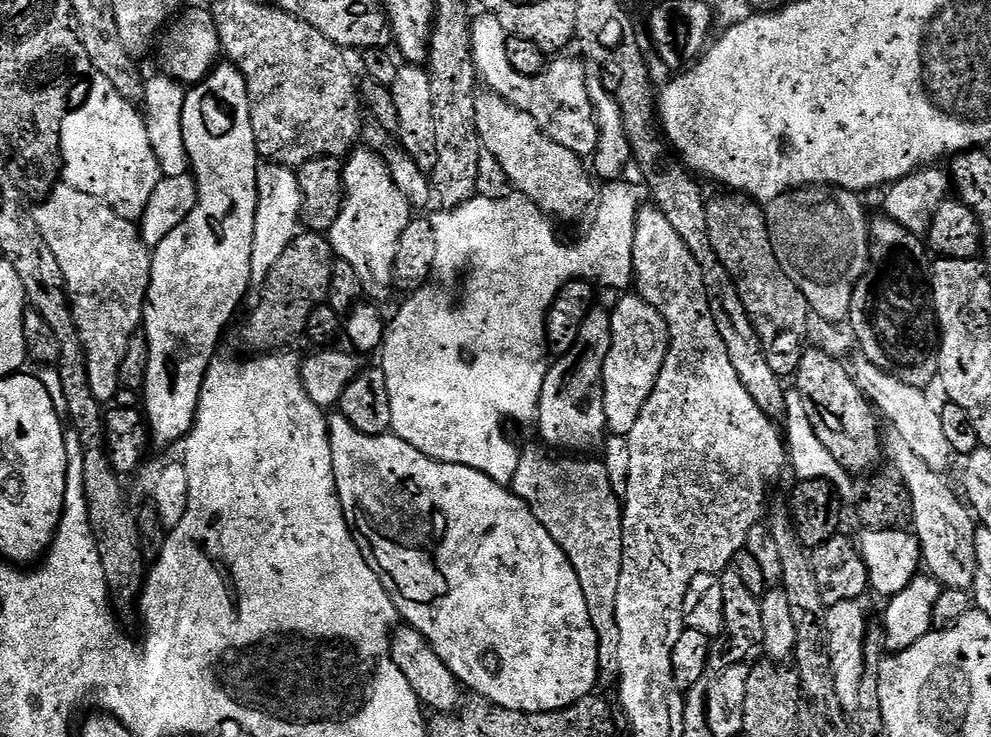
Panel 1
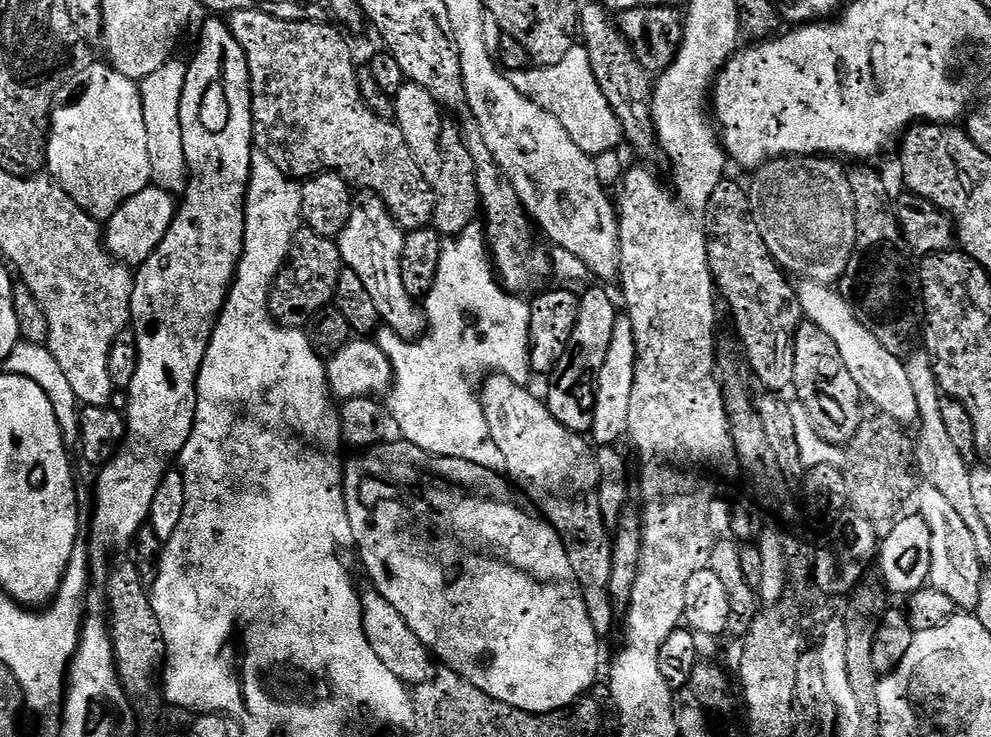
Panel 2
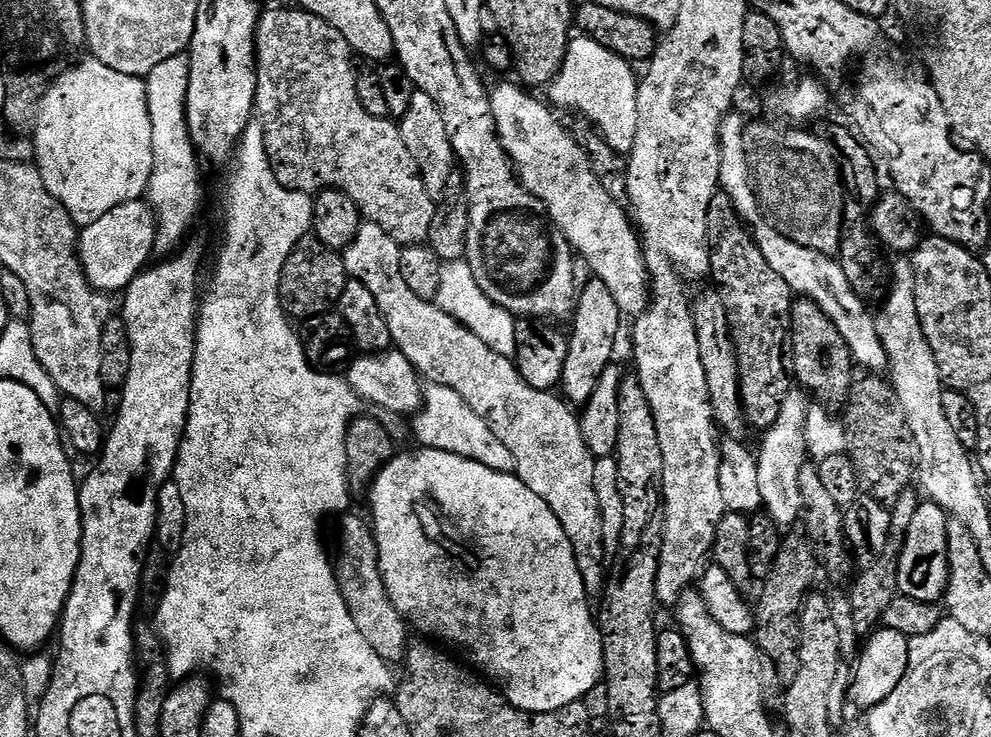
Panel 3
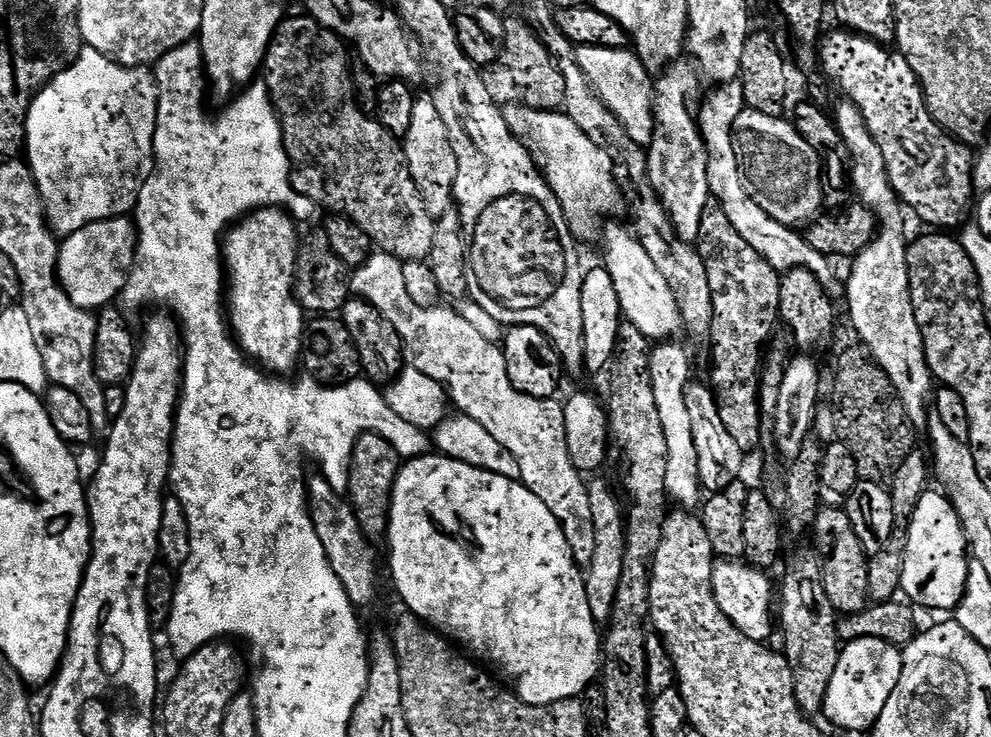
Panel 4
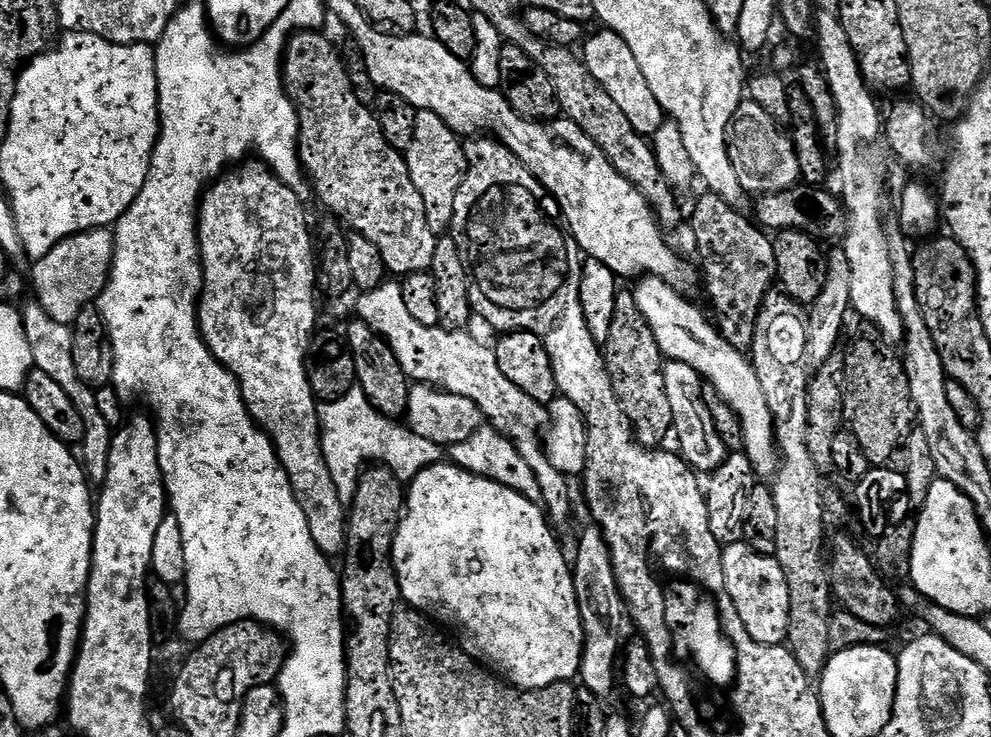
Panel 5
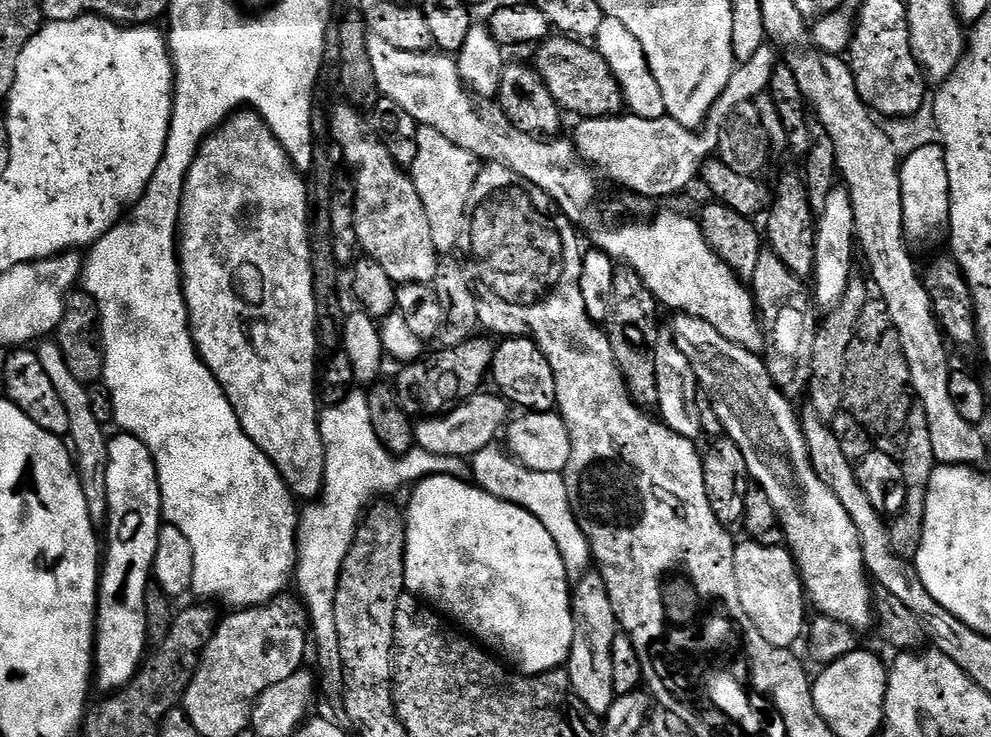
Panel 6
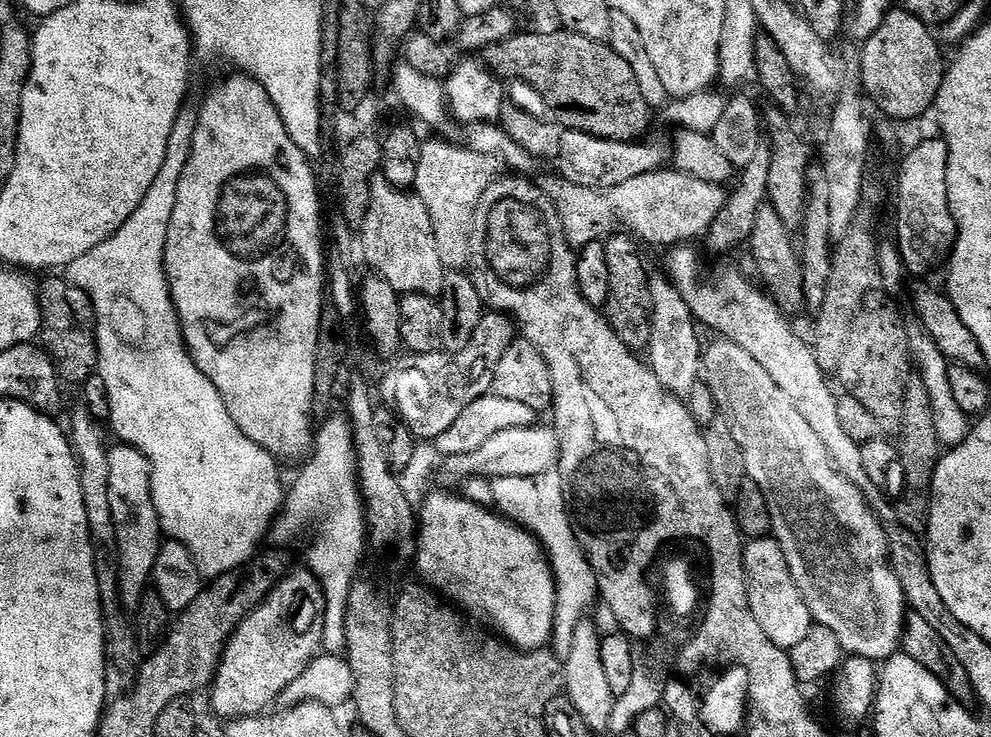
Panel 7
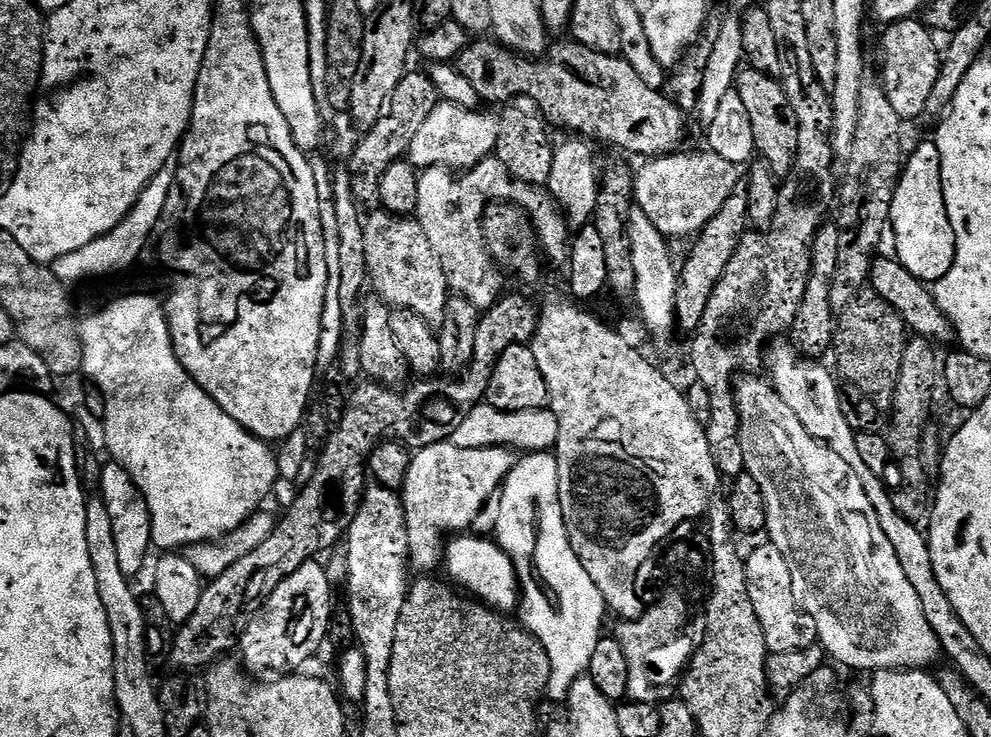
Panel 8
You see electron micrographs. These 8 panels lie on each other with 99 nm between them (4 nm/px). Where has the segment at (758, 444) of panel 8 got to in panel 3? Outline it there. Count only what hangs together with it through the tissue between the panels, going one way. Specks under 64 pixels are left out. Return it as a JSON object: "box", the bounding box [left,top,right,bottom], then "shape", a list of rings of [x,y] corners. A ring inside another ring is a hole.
{"box":[490,82,650,318],"shape":[[[516,82],[500,84],[496,89],[494,87],[491,89],[490,99],[496,133],[500,136],[504,152],[512,161],[513,169],[524,189],[534,194],[544,204],[552,223],[558,230],[562,230],[562,234],[572,245],[573,253],[581,261],[584,259],[588,263],[588,268],[592,271],[591,275],[595,279],[606,282],[610,294],[614,294],[614,302],[618,302],[621,313],[629,318],[640,316],[648,309],[650,303],[650,281],[648,270],[644,267],[642,242],[638,237],[637,229],[625,205],[610,194],[606,194],[606,190],[602,190],[602,182],[596,177],[596,171],[592,169],[592,162],[588,159],[587,152],[571,131],[567,127],[563,128],[556,121],[557,113],[543,99],[535,100],[531,95],[535,96]]]}

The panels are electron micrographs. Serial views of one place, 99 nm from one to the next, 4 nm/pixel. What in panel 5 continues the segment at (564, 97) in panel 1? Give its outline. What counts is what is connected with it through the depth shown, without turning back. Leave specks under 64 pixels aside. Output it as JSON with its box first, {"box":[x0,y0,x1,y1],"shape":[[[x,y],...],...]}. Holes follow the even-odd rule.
{"box":[583,30,666,138],"shape":[[[607,30],[599,31],[593,36],[591,33],[583,41],[584,65],[590,70],[590,74],[594,74],[594,78],[606,90],[606,94],[610,94],[610,98],[614,98],[614,102],[618,102],[618,110],[622,110],[622,114],[626,114],[626,118],[630,118],[630,126],[634,126],[634,130],[640,136],[645,138],[655,136],[656,131],[666,123],[666,114],[662,110],[658,98],[654,98],[650,86],[646,86],[642,66],[638,66],[638,58],[634,58],[630,46],[626,46],[626,42],[619,34]]]}

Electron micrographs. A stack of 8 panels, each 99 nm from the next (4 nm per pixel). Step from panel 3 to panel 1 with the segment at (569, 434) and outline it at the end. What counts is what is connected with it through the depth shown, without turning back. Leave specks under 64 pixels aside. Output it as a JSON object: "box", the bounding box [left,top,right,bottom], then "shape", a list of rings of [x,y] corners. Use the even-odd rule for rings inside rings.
{"box":[326,146,622,669],"shape":[[[363,146],[357,147],[343,161],[344,173],[344,205],[338,214],[338,222],[326,233],[332,242],[332,251],[339,259],[350,262],[354,266],[354,274],[358,274],[358,282],[362,282],[365,297],[372,302],[381,302],[388,296],[388,291],[393,291],[392,275],[394,274],[394,254],[398,252],[398,238],[402,238],[402,230],[414,218],[414,206],[394,186],[394,178],[388,169],[388,161],[383,155],[371,152]],[[543,447],[524,448],[520,454],[518,470],[510,485],[518,498],[530,506],[534,518],[546,526],[550,538],[558,542],[558,546],[566,554],[570,566],[574,566],[574,574],[578,574],[578,582],[582,582],[582,594],[586,594],[586,610],[590,610],[590,622],[594,626],[594,634],[598,634],[598,658],[601,669],[616,668],[618,662],[618,618],[616,603],[618,602],[618,574],[622,566],[622,500],[612,486],[610,474],[606,474],[603,459],[564,458],[568,460],[552,461]]]}

